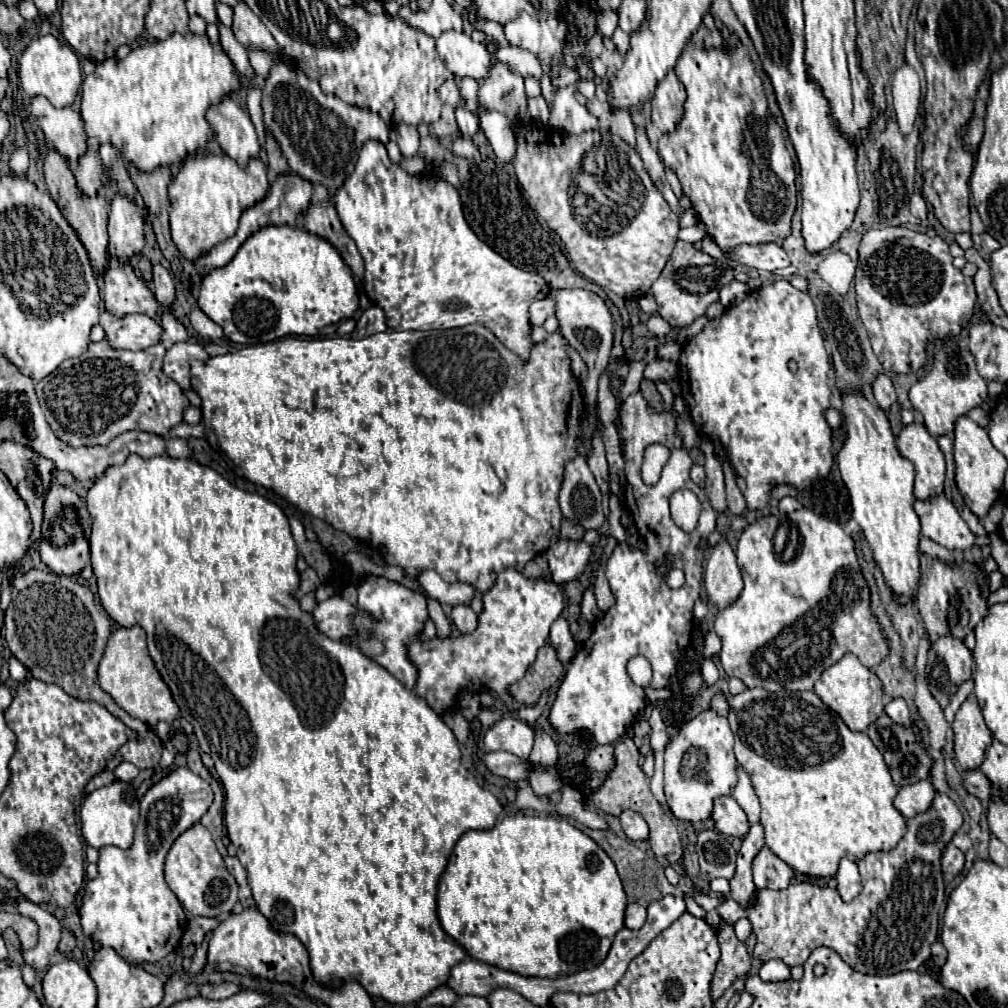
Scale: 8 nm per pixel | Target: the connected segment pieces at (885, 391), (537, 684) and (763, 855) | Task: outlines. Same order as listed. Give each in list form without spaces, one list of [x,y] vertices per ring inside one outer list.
[[[879,372],[877,378],[873,380],[873,394],[875,394],[875,400],[881,408],[889,408],[893,402],[897,402],[897,394],[891,384],[891,378],[883,372]]]
[[[545,644],[539,648],[537,660],[529,666],[527,674],[519,682],[509,686],[509,692],[519,704],[533,706],[539,700],[541,692],[551,688],[553,682],[559,682],[561,676],[563,676],[563,664],[559,662],[555,648]]]
[[[763,846],[753,860],[753,878],[757,888],[781,890],[789,886],[793,870],[781,858],[777,858],[767,846]]]

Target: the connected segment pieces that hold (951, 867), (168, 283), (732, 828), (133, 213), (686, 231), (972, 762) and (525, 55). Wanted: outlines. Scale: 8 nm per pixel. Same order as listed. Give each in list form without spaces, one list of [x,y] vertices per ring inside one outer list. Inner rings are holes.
[[[949,844],[949,846],[945,848],[945,852],[943,852],[941,866],[943,866],[943,872],[945,872],[945,874],[949,872],[949,874],[957,876],[957,874],[961,874],[961,870],[963,870],[963,866],[965,866],[965,854],[963,854],[957,846]]]
[[[153,266],[153,284],[155,284],[155,298],[163,308],[171,308],[175,302],[175,284],[171,274],[161,266]]]
[[[723,796],[715,802],[713,822],[719,832],[723,832],[725,836],[731,836],[731,838],[739,838],[739,840],[743,840],[751,828],[747,814],[735,802],[733,796]]]
[[[117,194],[111,200],[111,212],[109,212],[109,260],[111,266],[119,266],[127,262],[131,256],[139,254],[145,246],[145,234],[143,234],[143,210],[131,202],[127,196]]]
[[[697,222],[697,224],[691,226],[691,228],[683,228],[683,230],[679,232],[679,238],[685,240],[685,242],[697,242],[697,240],[703,240],[705,234],[707,234],[707,232],[705,232],[705,228],[703,228],[703,222]]]
[[[969,696],[959,712],[955,714],[955,720],[951,724],[953,728],[953,740],[955,740],[955,758],[961,766],[961,770],[977,770],[979,764],[983,764],[983,756],[987,746],[993,740],[991,730],[987,728],[981,708],[975,700],[975,696]]]
[[[501,46],[499,62],[509,64],[509,68],[515,70],[517,74],[521,74],[523,78],[527,78],[527,76],[541,78],[541,74],[543,74],[543,68],[541,68],[537,56],[533,56],[531,52],[523,50],[523,48],[517,48],[517,46],[507,46],[507,48]]]

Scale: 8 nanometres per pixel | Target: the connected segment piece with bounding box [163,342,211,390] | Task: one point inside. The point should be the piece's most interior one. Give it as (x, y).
(177, 359)

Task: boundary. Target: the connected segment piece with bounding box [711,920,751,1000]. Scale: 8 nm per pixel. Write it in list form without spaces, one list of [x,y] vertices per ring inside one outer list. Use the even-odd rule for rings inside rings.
[[[725,920],[719,922],[717,936],[719,936],[719,946],[721,946],[721,960],[719,960],[715,976],[711,980],[713,1000],[719,1000],[725,994],[725,990],[737,978],[745,978],[751,968],[751,958],[743,946],[743,942],[737,940],[733,928]]]

